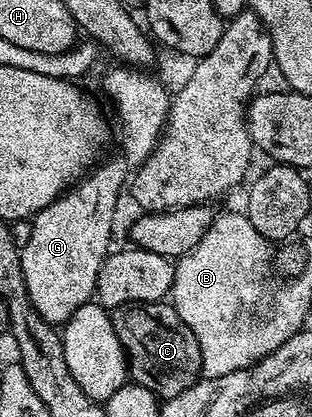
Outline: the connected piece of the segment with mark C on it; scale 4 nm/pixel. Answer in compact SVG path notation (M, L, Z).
M169 301L135 302L131 305L119 306L113 311L114 327L120 344L126 350L129 377L144 388L148 388L160 400L180 396L188 387L197 382L202 372L200 360L200 344L196 344L196 336L192 336L192 328L180 320Z

